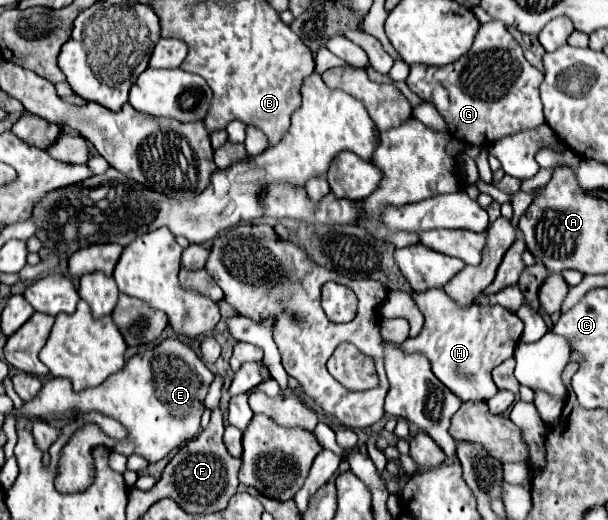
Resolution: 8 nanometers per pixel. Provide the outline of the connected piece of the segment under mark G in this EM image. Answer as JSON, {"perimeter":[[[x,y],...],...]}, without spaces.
{"perimeter":[[[502,22],[482,24],[470,52],[454,64],[442,68],[426,68],[422,64],[410,66],[406,84],[414,94],[430,96],[430,102],[446,120],[452,138],[464,144],[488,146],[494,144],[494,140],[544,124],[538,94],[542,72],[528,64],[522,56],[522,48]]]}

